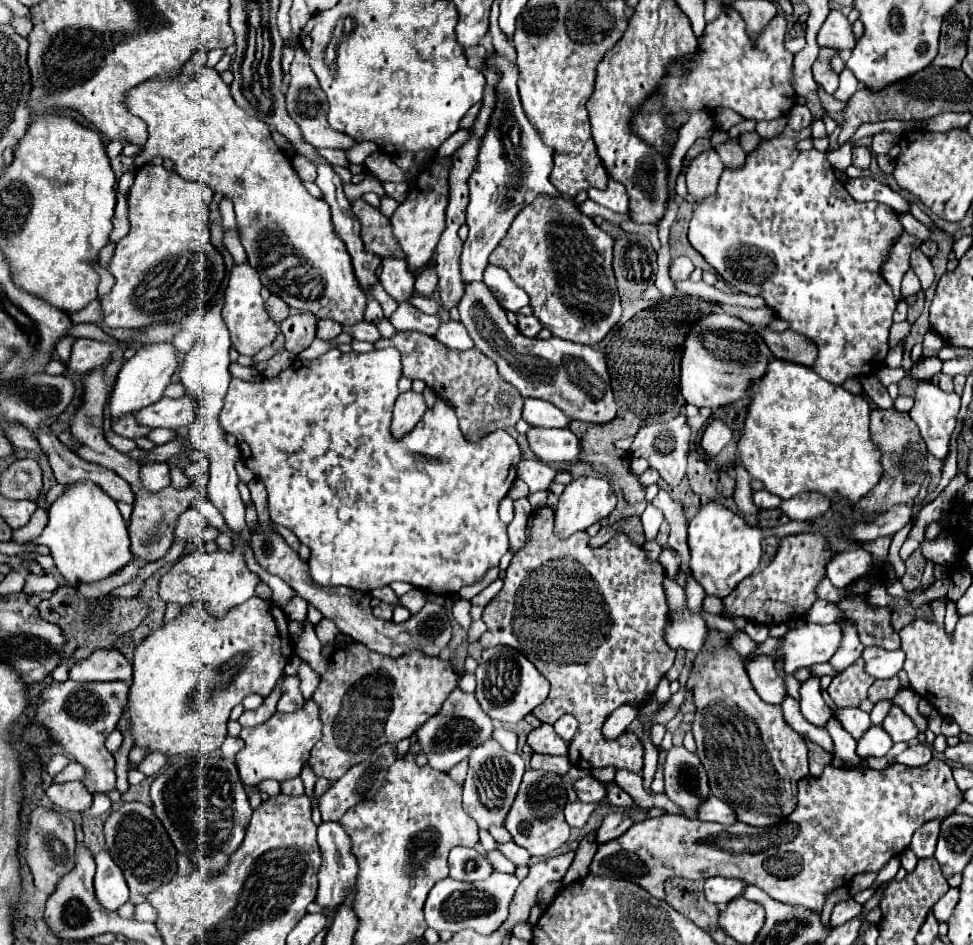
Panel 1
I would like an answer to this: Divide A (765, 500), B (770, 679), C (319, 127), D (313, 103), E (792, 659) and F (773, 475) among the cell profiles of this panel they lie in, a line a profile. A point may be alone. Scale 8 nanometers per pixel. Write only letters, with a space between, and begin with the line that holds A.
A
B
C D
E
F

